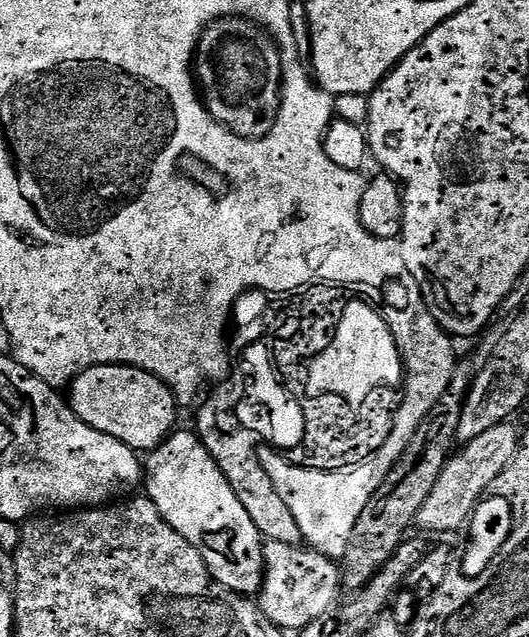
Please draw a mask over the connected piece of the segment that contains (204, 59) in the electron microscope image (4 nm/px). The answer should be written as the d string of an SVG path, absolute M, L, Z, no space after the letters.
M228 18L216 20L199 37L193 61L193 75L201 89L205 107L218 124L223 124L233 134L246 140L259 140L271 133L273 122L279 113L279 89L281 87L281 60L274 41L263 29L249 20Z

